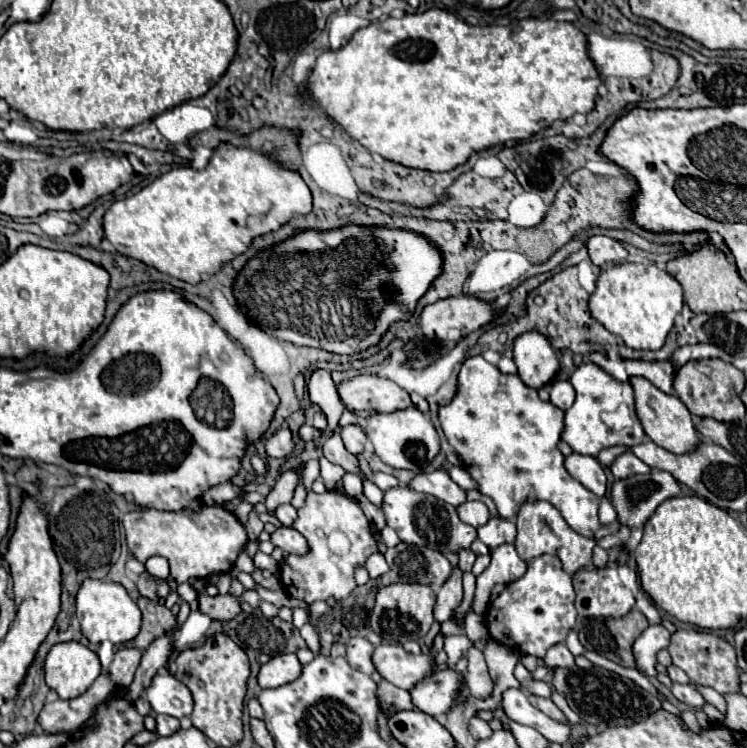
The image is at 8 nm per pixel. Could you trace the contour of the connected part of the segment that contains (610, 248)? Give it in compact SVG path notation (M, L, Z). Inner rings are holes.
M592 236L586 246L588 246L590 260L600 268L604 268L608 264L624 262L628 256L628 250L620 242L612 240L608 236Z

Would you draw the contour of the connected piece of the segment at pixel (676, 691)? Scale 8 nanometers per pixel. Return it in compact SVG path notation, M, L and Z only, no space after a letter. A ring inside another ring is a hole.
M672 684L672 694L674 694L674 698L682 700L684 704L688 704L692 708L702 708L706 704L704 696L696 690L694 684Z

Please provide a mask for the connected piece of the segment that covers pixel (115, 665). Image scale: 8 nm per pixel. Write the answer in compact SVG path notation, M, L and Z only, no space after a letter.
M122 648L116 652L112 664L106 668L104 674L110 678L110 682L114 686L126 688L134 678L134 672L140 664L140 656L142 656L142 652L136 648Z

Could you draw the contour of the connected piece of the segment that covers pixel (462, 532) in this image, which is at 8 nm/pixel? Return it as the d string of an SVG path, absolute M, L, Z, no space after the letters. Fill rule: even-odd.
M390 488L384 492L384 516L386 524L396 530L398 538L406 544L414 546L430 546L442 554L446 552L460 552L468 550L470 544L478 538L476 528L470 524L464 524L458 518L458 510L452 504L446 504L434 496L420 494L412 488Z

